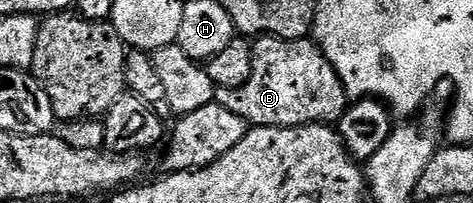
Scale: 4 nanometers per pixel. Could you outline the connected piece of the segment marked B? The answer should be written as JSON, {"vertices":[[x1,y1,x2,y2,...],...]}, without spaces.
{"vertices":[[261,36,253,42,253,75,247,84,230,90,218,89,215,102,241,116,250,127,254,126,319,126,340,123,341,117,351,105,344,84,335,68,327,60,317,43,309,38,287,40,276,36]]}

